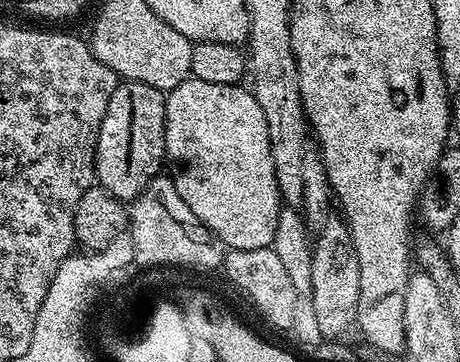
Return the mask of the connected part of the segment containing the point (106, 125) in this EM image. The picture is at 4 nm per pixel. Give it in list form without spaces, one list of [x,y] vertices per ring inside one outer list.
[[[138,81],[117,82],[114,93],[110,97],[110,105],[106,105],[106,117],[102,117],[100,132],[96,138],[96,178],[95,182],[104,190],[121,201],[137,199],[150,185],[154,176],[161,174],[163,163],[166,163],[166,113],[168,100],[165,92],[154,89],[154,85],[146,85]]]

